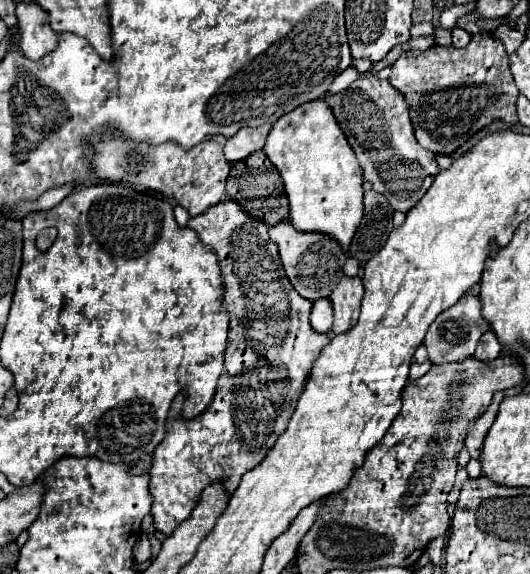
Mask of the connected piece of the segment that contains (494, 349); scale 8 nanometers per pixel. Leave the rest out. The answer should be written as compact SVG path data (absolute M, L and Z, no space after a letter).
M491 329L485 331L485 335L481 335L475 355L481 361L491 361L491 359L495 359L495 357L501 355L501 343L497 341L497 337L495 337L495 333Z

